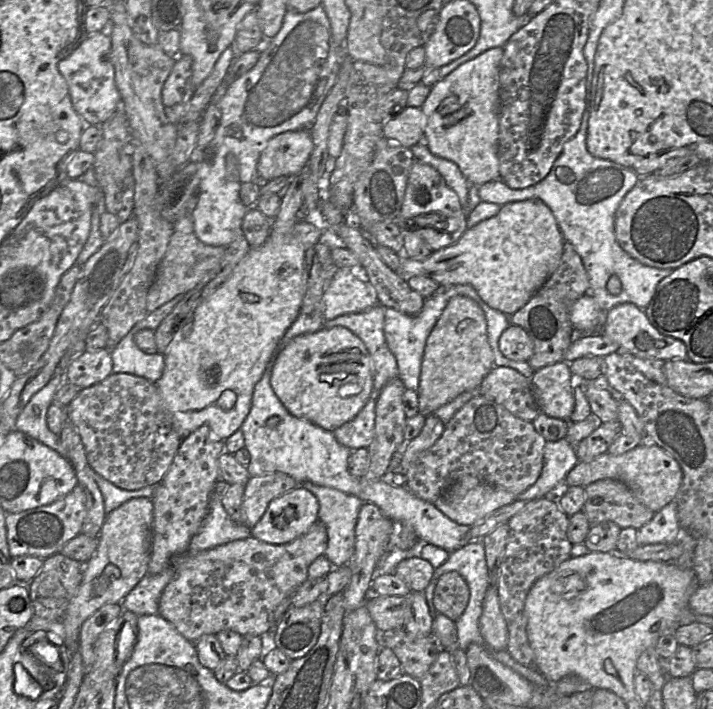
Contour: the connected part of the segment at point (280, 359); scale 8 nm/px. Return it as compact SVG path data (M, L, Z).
M334 326L293 338L275 360L271 387L294 416L334 431L353 419L374 389L372 364L364 342L344 326Z

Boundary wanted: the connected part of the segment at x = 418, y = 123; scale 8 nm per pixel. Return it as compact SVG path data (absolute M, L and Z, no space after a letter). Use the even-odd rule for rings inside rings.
M406 106L398 115L386 121L382 130L386 139L411 148L424 142L424 115L420 108Z

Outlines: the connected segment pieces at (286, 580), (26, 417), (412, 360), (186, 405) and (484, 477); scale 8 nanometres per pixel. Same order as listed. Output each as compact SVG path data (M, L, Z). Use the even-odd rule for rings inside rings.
M318 520L317 522L314 523L314 525L310 528L308 532L294 539L291 542L284 544L267 543L250 535L248 538L234 540L226 544L218 545L210 549L199 551L197 553L191 553L188 550L186 550L182 553L175 554L171 557L169 561L169 565L174 570L174 577L165 586L164 590L161 593L158 605L158 614L161 615L167 621L169 621L180 634L182 634L186 639L193 643L195 643L201 636L205 634L216 635L219 631L223 629L234 630L241 634L242 636L246 634L253 634L266 637L266 635L271 634L274 629L274 612L276 608L285 598L291 597L295 590L302 583L304 583L306 579L308 579L308 568L310 564L319 556L325 554L327 544L328 536L326 526L320 520Z
M67 370L56 374L50 382L37 392L26 404L15 423L15 430L38 440L59 455L67 459L67 451L60 436L54 434L47 425L46 417L49 407L54 403L54 395L60 385L67 382Z
M468 284L440 286L434 294L424 299L423 307L416 316L409 316L400 311L386 307L384 316L384 335L387 345L396 358L399 377L407 389L418 392L421 374L421 364L424 356L426 341L437 320L445 309L448 301L454 296L467 296L478 303L483 301L476 290Z
M296 221L287 235L271 235L257 248L250 248L238 263L230 277L211 295L206 297L192 313L182 321L176 335L164 355L165 367L156 384L160 396L176 422L176 430L186 437L202 426L208 426L212 434L222 440L240 429L252 404L253 390L263 376L278 343L301 312L306 292L305 251L311 247L307 221Z
M477 394L472 397L468 402L466 402L451 418L449 422L446 423L445 428L441 436L437 439L437 441L428 449L424 450L419 454L417 459L411 465L410 469L406 475L406 483L405 487L416 497L421 498L427 502L434 504L434 502L442 496L445 491L460 477L464 475L473 475L478 479L494 485L496 487L504 488L509 492L518 496L523 491L525 491L528 487L530 487L537 478L539 477L542 467L543 467L543 449L546 440L536 432L532 422L522 420L513 414L511 414L508 410L506 410L502 405L495 403L492 400L487 399L486 397Z

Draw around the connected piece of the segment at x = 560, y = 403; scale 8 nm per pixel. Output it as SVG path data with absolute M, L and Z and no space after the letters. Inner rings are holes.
M564 361L535 371L530 382L540 412L568 421L575 405L574 381L569 364Z

